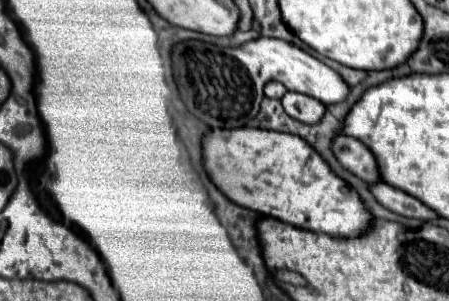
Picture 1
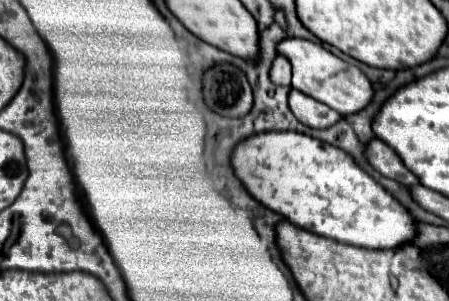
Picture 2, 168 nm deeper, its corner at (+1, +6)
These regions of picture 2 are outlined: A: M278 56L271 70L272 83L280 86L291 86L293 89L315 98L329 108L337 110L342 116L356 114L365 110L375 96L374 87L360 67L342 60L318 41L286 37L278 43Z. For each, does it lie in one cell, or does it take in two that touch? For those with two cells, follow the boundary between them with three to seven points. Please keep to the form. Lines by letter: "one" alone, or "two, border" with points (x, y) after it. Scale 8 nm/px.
A: two, border (279, 55), (282, 54), (291, 65), (291, 85)

